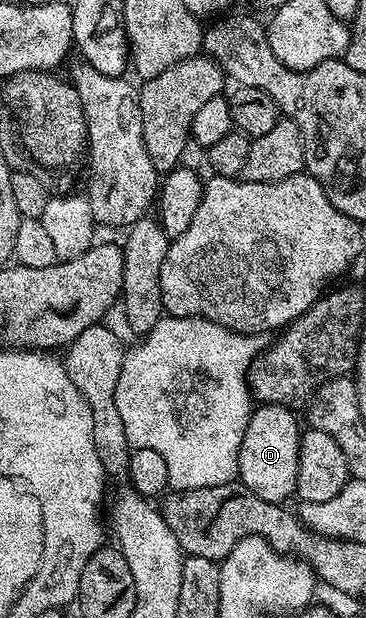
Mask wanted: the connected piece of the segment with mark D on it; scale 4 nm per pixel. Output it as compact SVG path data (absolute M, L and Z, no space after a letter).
M262 403L252 408L247 429L239 449L237 473L239 481L255 497L263 497L268 503L284 504L285 499L293 499L299 477L299 445L302 428L297 427L297 419L288 407L274 403Z

